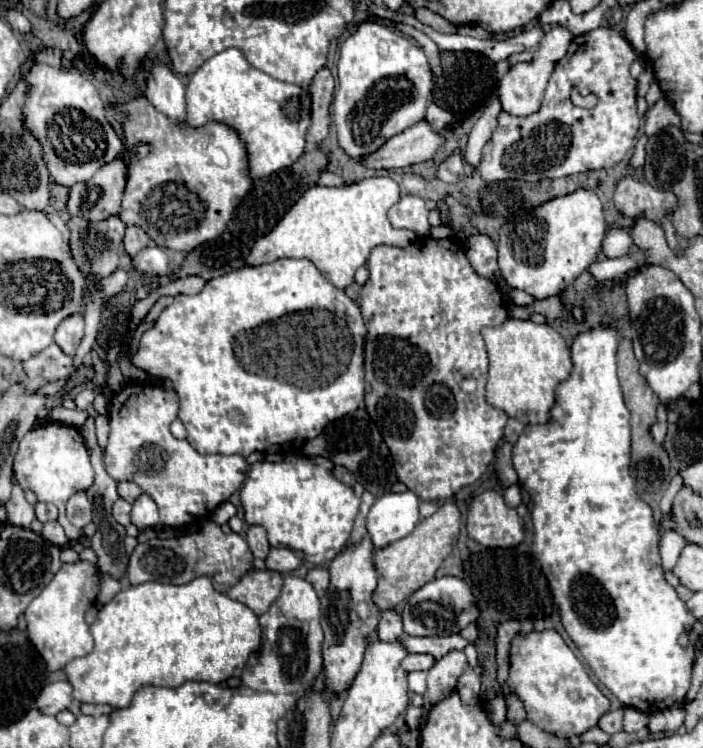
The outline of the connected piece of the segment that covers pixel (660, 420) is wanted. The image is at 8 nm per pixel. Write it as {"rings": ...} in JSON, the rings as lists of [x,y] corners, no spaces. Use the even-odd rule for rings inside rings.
{"rings":[[[659,406],[659,410],[657,410],[657,422],[655,422],[655,426],[651,428],[651,432],[653,432],[655,442],[661,444],[661,442],[665,440],[667,433],[667,412],[665,412],[663,406]]]}

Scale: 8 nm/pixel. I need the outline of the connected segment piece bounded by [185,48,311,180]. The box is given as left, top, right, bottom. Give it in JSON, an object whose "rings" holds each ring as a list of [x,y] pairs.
{"rings":[[[237,48],[211,56],[189,78],[185,100],[189,126],[205,126],[215,120],[239,134],[249,154],[249,176],[253,180],[289,168],[305,150],[305,132],[311,124],[309,92],[253,68]]]}

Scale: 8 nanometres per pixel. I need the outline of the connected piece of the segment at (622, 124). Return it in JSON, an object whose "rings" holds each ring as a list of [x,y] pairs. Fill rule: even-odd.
{"rings":[[[597,28],[573,38],[565,58],[549,78],[541,110],[525,118],[515,118],[507,112],[499,114],[499,126],[485,144],[483,158],[477,166],[481,178],[485,182],[509,178],[539,182],[543,178],[609,168],[621,162],[635,146],[635,136],[641,126],[635,94],[637,80],[629,74],[633,60],[637,60],[635,50],[613,28]],[[571,86],[577,86],[583,94],[597,94],[597,106],[591,110],[573,106],[569,100]]]}

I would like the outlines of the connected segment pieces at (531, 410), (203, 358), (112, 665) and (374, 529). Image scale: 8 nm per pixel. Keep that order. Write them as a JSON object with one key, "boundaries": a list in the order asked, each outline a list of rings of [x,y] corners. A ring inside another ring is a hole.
{"boundaries":[[[[509,318],[501,326],[481,330],[489,354],[485,398],[491,406],[523,424],[545,424],[555,404],[555,388],[569,378],[573,368],[565,340],[547,324]]],[[[281,258],[281,260],[275,260],[271,264],[245,266],[237,272],[213,278],[195,296],[177,294],[173,304],[161,312],[161,316],[157,318],[153,328],[149,328],[141,336],[139,348],[131,360],[137,368],[145,370],[147,374],[157,376],[157,378],[167,376],[173,382],[173,390],[177,390],[177,396],[181,402],[179,418],[187,430],[189,444],[197,452],[201,452],[201,454],[239,454],[243,458],[247,458],[253,452],[297,454],[303,448],[303,444],[307,440],[315,438],[329,422],[343,418],[349,412],[355,412],[363,404],[363,342],[365,342],[365,332],[367,330],[365,330],[365,322],[361,318],[361,308],[343,290],[331,286],[321,276],[321,272],[315,268],[313,262]]],[[[199,576],[183,586],[145,582],[123,588],[99,610],[95,622],[89,626],[89,632],[95,640],[93,652],[69,662],[65,666],[65,674],[73,686],[73,700],[87,704],[109,704],[111,708],[129,706],[133,694],[141,686],[149,684],[177,688],[187,680],[219,684],[227,678],[239,678],[249,654],[257,652],[261,642],[261,626],[253,610],[237,600],[231,600],[227,594],[217,592],[211,586],[211,580],[205,576]]],[[[387,492],[371,506],[365,526],[373,548],[385,548],[413,532],[419,522],[419,498],[413,492]]]]}

